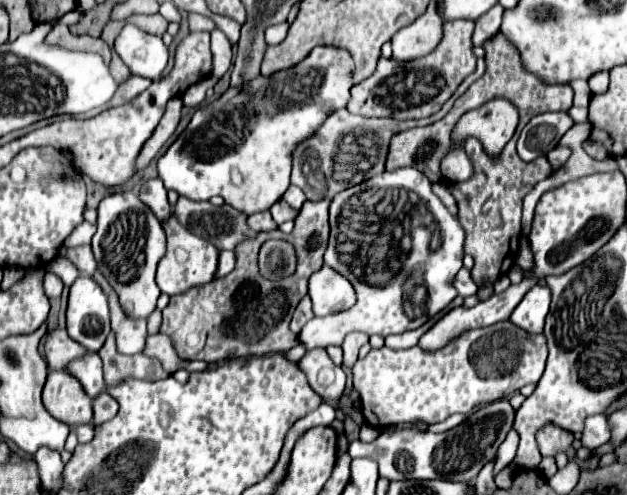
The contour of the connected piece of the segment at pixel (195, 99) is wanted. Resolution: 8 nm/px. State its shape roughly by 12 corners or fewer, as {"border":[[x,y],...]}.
{"border":[[210,81],[194,83],[182,95],[186,107],[198,107],[206,99]]}

